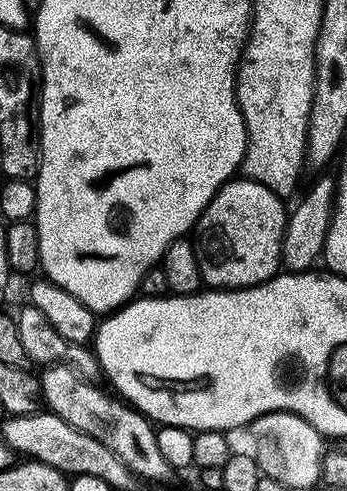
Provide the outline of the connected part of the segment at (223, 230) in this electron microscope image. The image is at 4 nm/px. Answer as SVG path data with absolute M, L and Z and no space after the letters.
M234 178L215 194L195 229L195 247L205 284L213 290L258 288L282 271L283 238L289 225L286 201L267 186Z

